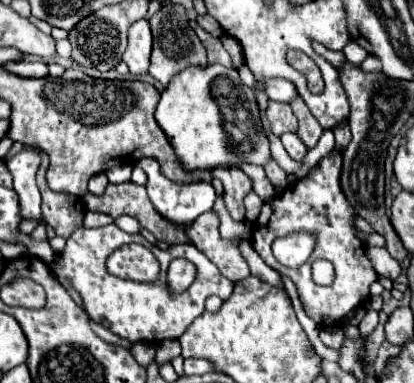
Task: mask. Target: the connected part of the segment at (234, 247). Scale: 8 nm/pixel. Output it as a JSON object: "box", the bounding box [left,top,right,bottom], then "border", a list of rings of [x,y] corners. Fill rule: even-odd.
{"box":[188,211,250,281],"border":[[[212,211],[200,215],[188,229],[190,241],[220,269],[220,273],[230,281],[240,281],[250,275],[248,263],[240,253],[238,239],[222,239],[219,232],[220,221]]]}

